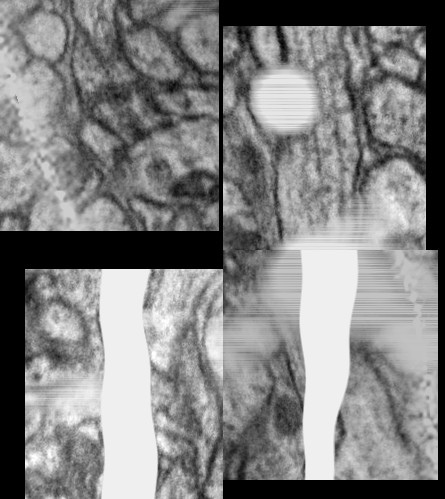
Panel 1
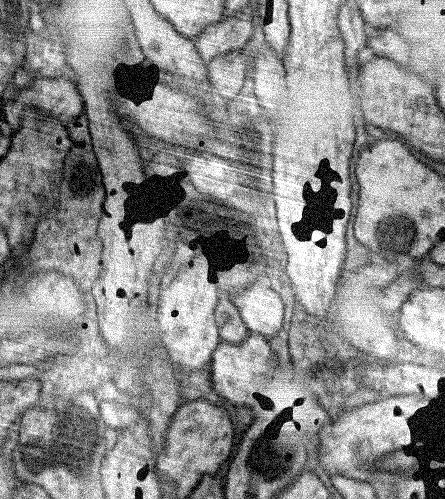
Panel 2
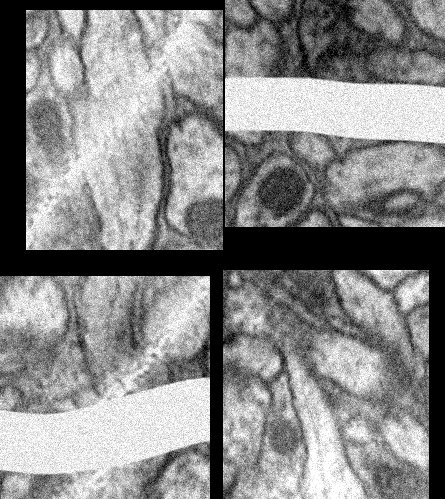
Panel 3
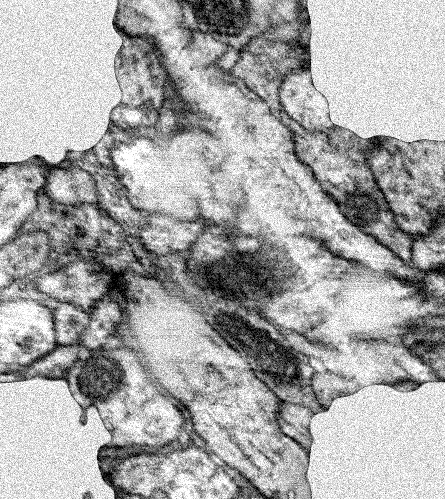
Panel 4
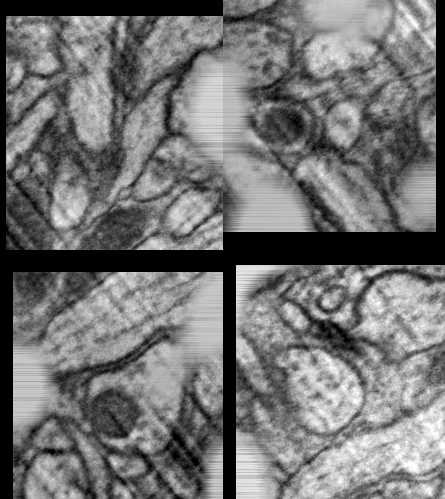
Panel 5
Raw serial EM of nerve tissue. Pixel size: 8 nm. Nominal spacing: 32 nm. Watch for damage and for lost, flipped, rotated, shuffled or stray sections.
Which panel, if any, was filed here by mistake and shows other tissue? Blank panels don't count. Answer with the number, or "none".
none

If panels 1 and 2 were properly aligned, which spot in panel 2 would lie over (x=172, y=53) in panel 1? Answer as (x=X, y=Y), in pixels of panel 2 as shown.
(x=394, y=330)

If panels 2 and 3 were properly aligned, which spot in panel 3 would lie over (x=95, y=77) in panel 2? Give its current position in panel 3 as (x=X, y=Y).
(x=295, y=334)

